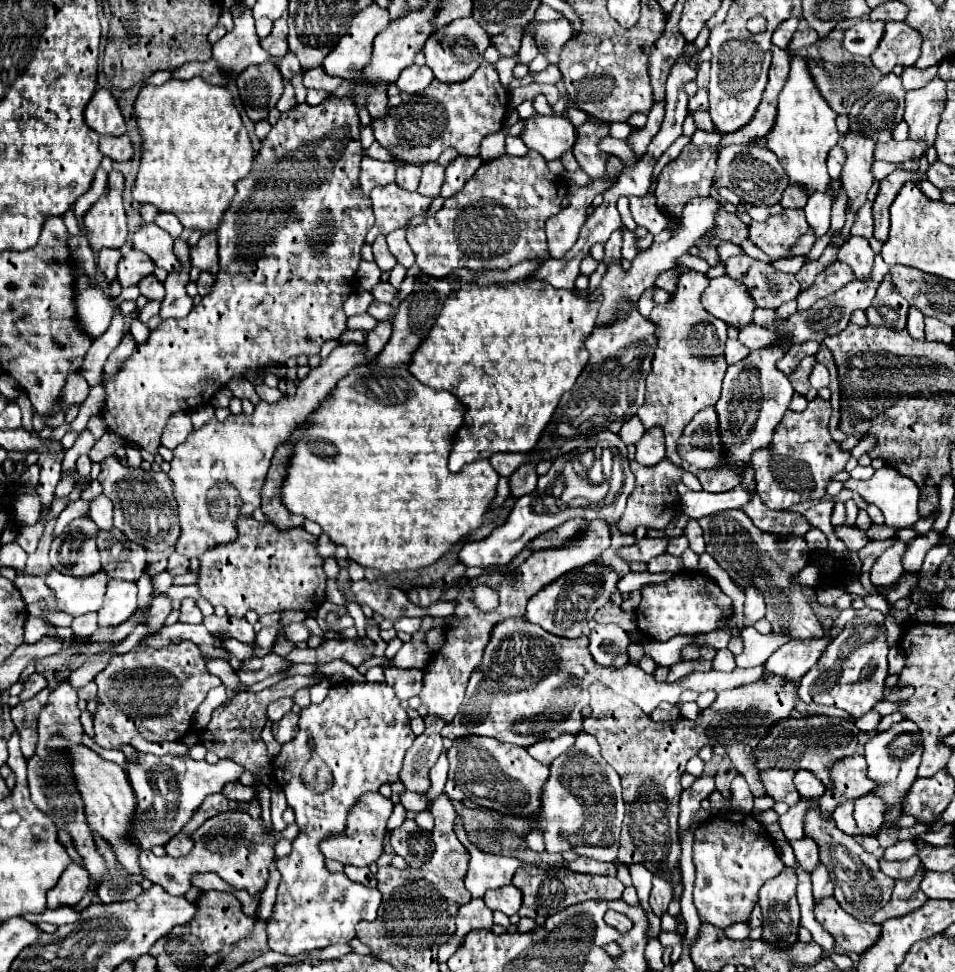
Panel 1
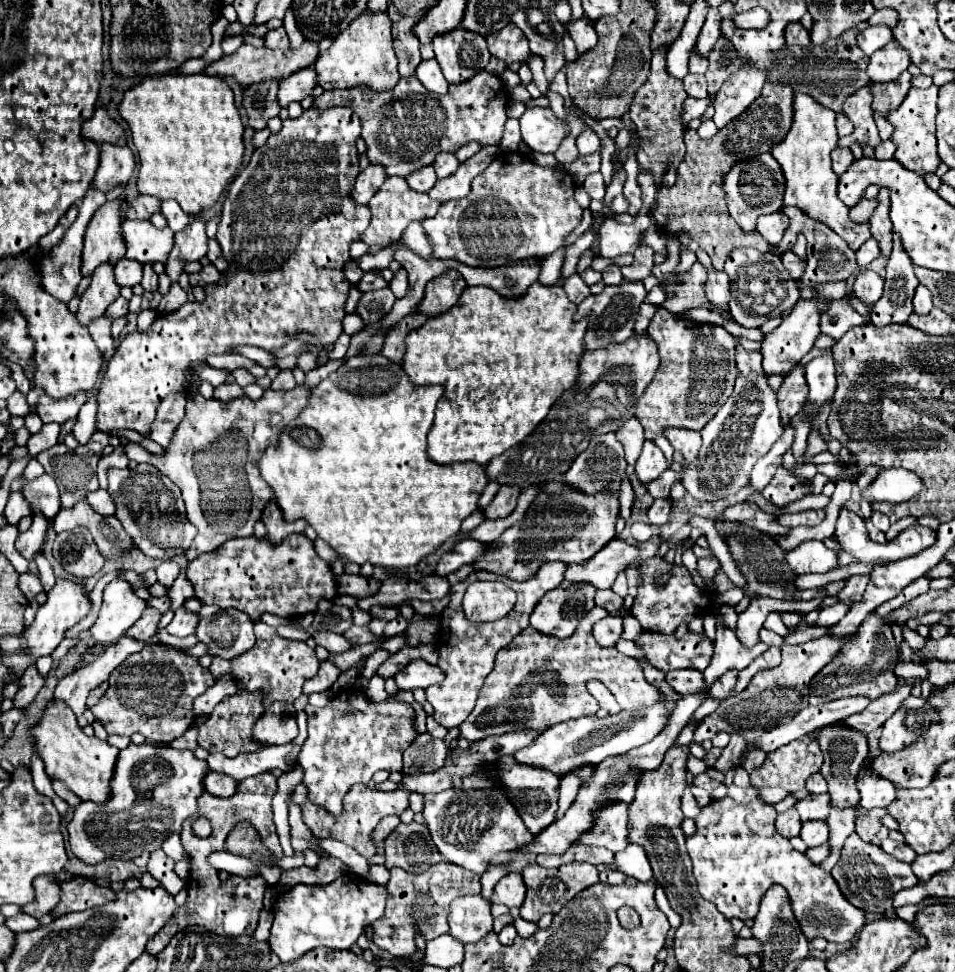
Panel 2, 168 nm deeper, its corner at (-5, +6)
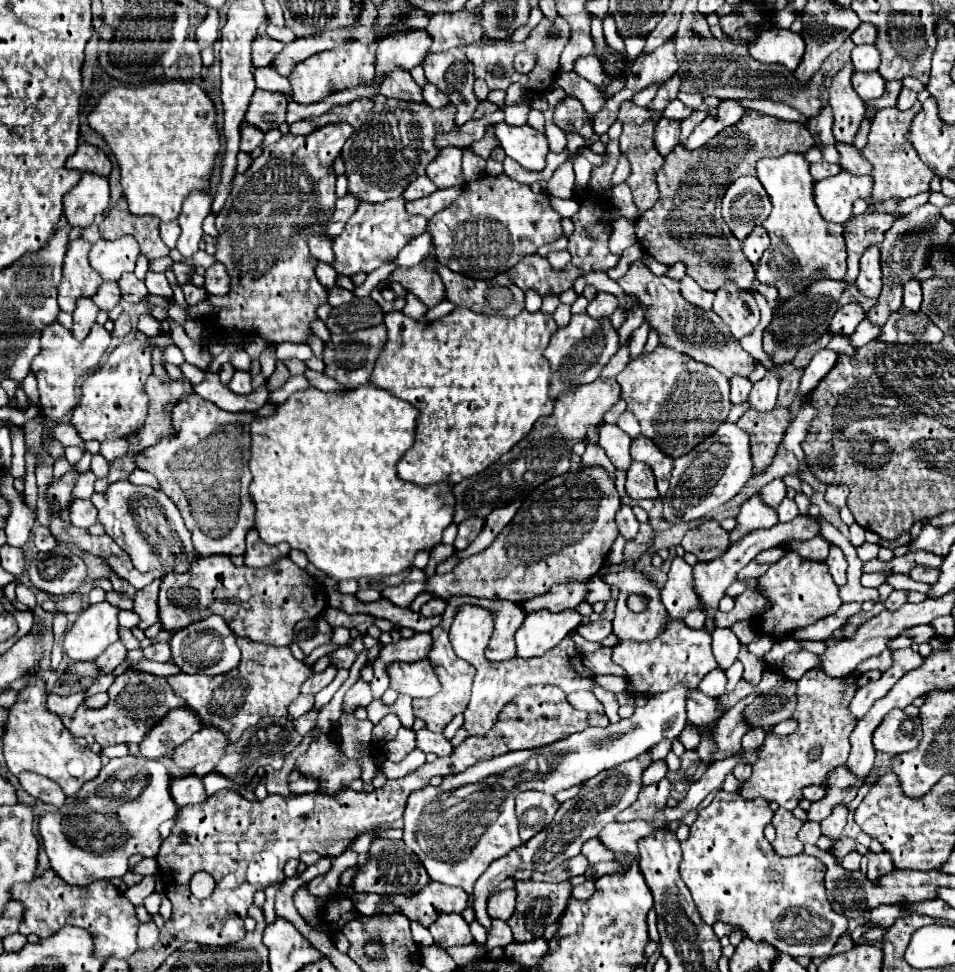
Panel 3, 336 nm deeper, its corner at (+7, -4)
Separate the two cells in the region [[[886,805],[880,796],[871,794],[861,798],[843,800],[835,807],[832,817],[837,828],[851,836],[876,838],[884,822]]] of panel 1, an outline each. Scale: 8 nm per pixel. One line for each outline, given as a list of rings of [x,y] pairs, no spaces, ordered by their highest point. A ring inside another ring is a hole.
[[[863,795],[854,800],[854,821],[862,836],[876,838],[884,822],[886,805],[880,796]]]
[[[854,799],[843,800],[840,805],[835,807],[832,817],[837,824],[837,828],[843,830],[844,833],[851,836],[862,836],[854,821]]]

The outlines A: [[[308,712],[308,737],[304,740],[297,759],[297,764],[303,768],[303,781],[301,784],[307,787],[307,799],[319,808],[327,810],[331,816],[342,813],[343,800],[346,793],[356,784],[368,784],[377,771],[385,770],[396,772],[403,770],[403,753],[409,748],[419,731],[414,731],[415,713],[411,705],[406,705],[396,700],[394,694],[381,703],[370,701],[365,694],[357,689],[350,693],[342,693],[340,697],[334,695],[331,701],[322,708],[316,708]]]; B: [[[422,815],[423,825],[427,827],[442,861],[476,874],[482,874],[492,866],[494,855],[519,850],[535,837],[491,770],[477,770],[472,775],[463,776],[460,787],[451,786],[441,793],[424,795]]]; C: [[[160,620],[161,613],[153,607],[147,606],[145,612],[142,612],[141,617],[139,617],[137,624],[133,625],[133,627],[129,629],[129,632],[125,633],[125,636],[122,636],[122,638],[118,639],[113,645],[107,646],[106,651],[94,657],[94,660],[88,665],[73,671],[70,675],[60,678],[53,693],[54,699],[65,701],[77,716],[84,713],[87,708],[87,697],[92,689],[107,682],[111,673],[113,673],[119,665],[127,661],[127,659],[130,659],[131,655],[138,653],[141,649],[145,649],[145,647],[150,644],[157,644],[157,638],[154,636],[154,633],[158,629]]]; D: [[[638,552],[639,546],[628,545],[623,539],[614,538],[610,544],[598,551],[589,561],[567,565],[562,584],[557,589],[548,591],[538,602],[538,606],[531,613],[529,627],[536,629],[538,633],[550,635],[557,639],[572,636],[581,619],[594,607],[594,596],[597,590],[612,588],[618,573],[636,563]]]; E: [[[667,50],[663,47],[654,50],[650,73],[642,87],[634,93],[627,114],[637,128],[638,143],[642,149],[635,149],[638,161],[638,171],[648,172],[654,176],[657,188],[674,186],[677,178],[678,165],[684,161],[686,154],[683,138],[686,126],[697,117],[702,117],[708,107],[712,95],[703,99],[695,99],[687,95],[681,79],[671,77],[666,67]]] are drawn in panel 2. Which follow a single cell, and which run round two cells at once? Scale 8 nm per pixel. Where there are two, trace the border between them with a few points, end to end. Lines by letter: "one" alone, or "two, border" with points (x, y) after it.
A: one
B: one
C: two, border (125, 636), (127, 635), (135, 640), (147, 640), (153, 636)
D: two, border (559, 586), (564, 588), (570, 584), (586, 583), (597, 589)
E: two, border (688, 95), (681, 105), (680, 115), (681, 122), (685, 126)

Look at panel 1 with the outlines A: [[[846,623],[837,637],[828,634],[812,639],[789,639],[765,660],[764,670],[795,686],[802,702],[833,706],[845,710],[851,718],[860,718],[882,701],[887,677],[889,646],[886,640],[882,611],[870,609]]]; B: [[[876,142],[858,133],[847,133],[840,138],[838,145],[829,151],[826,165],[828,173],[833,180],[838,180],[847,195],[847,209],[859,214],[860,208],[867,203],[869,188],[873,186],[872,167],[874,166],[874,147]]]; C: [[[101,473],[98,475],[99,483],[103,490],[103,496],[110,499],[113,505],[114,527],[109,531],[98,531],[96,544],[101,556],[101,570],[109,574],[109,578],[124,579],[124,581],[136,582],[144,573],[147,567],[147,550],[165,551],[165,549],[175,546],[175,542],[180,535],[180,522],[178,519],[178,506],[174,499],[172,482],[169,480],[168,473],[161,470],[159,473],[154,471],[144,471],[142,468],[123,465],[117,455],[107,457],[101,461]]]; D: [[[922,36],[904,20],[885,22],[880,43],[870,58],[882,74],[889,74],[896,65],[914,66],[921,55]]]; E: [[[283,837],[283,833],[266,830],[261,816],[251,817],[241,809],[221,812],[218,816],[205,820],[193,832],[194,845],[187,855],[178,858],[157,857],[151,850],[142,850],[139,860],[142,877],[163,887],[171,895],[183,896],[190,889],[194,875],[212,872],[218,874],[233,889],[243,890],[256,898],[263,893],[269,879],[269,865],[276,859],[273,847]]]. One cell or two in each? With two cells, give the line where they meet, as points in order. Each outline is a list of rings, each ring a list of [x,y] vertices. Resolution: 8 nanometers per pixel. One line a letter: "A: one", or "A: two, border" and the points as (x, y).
A: two, border (833, 637), (818, 659), (794, 685)
B: two, border (839, 143), (845, 154), (839, 179)
C: two, border (114, 526), (127, 538), (138, 542), (147, 549)
D: one
E: one

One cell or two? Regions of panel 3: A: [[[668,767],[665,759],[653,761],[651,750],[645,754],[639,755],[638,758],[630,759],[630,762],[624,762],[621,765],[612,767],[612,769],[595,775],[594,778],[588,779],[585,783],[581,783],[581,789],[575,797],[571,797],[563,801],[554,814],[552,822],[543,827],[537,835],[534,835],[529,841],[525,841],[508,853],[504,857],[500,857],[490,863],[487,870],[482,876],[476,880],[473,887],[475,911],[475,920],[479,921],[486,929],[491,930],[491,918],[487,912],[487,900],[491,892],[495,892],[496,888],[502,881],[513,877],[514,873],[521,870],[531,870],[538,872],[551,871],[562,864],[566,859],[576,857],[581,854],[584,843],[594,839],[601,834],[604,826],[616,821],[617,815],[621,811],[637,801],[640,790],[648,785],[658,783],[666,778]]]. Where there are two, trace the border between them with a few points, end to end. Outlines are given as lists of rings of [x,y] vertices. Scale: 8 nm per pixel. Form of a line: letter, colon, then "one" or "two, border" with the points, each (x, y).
A: two, border (653, 762), (641, 774), (641, 784), (643, 786)

